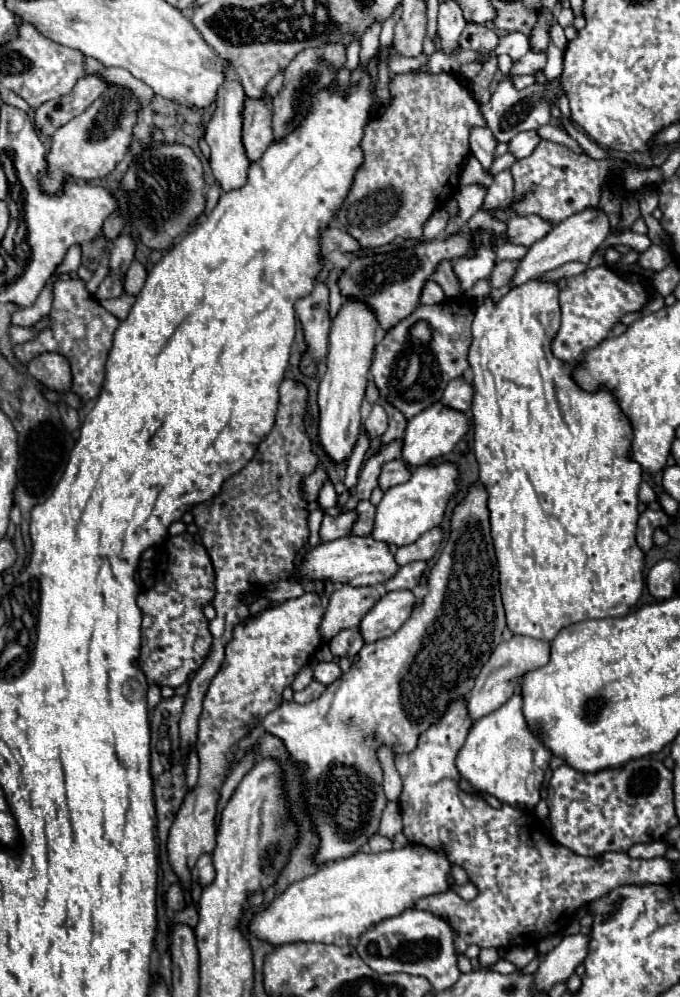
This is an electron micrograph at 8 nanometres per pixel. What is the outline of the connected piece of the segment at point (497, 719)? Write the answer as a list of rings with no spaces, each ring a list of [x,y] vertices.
[[[515,693],[499,709],[473,723],[467,741],[457,755],[457,769],[475,791],[491,793],[517,809],[533,809],[539,803],[539,787],[551,757],[551,749],[527,729],[527,721],[523,721],[523,697]]]

